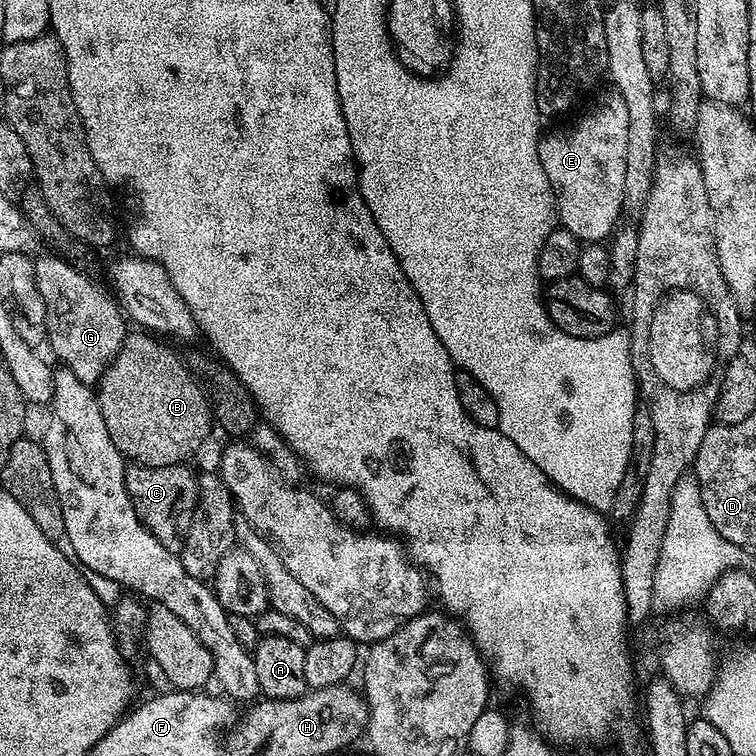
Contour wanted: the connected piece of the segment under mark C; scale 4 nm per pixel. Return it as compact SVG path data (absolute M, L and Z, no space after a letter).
M132 464L131 466L125 467L124 481L126 482L126 490L130 494L130 502L138 514L138 518L146 526L146 530L150 534L154 534L154 538L158 538L158 542L162 542L162 546L175 549L178 544L178 532L176 536L176 515L184 511L184 513L187 513L195 505L198 495L197 473L195 471L192 473L188 469L188 466L184 464L154 466L153 468L145 468L143 464Z

